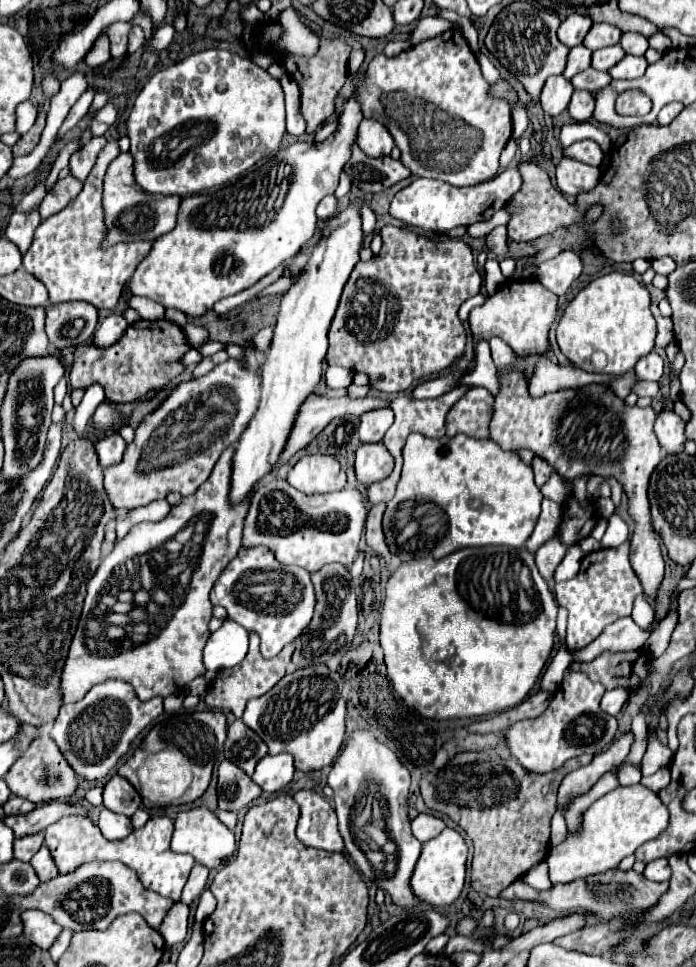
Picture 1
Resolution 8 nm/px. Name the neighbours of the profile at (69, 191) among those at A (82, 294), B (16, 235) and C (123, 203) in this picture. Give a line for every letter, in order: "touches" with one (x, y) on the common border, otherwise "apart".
A: touches (67, 203)
B: touches (39, 214)
C: apart

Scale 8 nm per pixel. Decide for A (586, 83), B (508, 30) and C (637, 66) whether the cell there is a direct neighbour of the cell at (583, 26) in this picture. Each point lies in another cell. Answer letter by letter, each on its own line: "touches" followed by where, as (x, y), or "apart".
A: apart
B: touches (558, 38)
C: apart

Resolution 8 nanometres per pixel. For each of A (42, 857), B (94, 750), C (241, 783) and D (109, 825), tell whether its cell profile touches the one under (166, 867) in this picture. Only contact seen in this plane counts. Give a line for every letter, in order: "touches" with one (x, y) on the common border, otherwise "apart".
A: touches (52, 857)
B: apart
C: apart
D: touches (108, 838)

